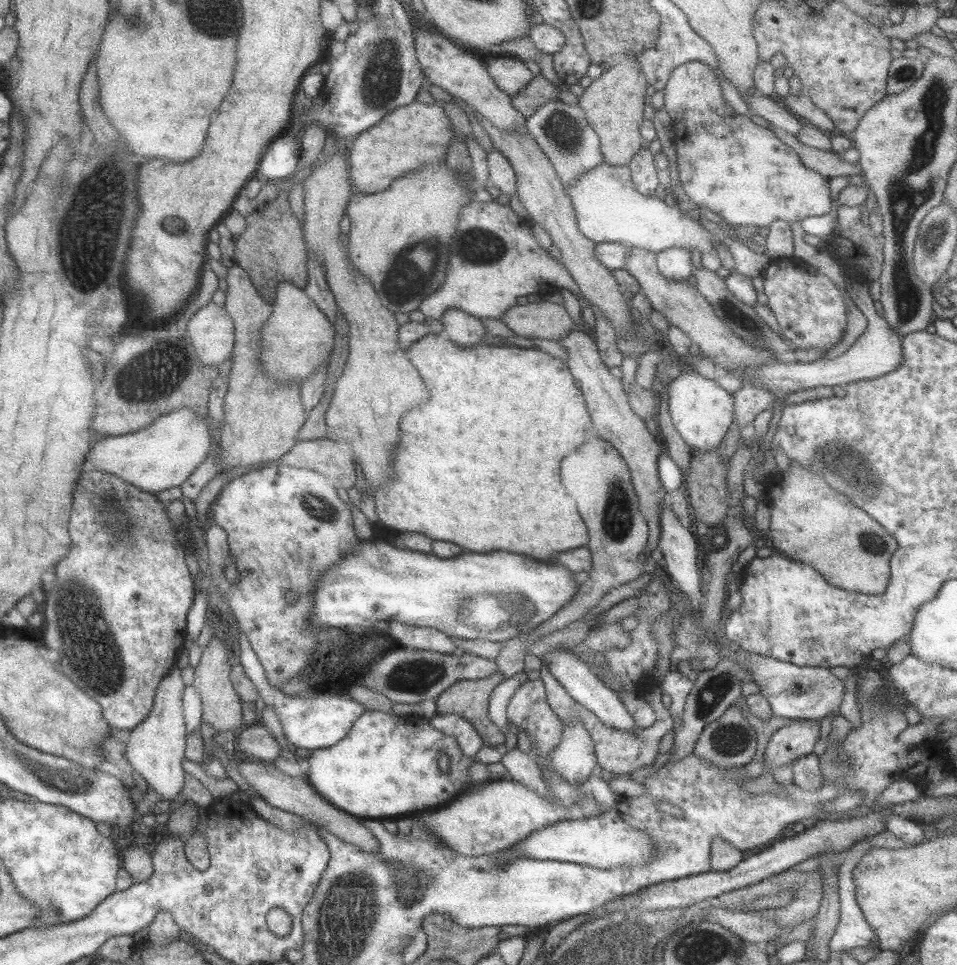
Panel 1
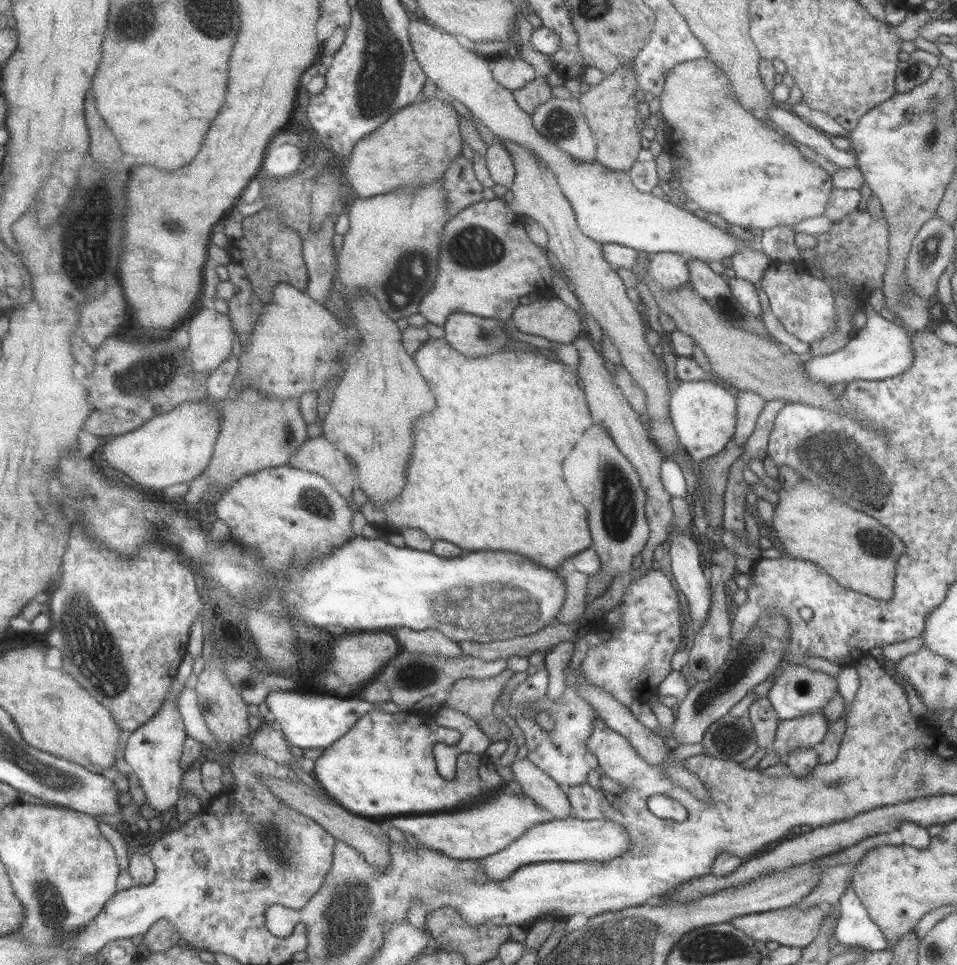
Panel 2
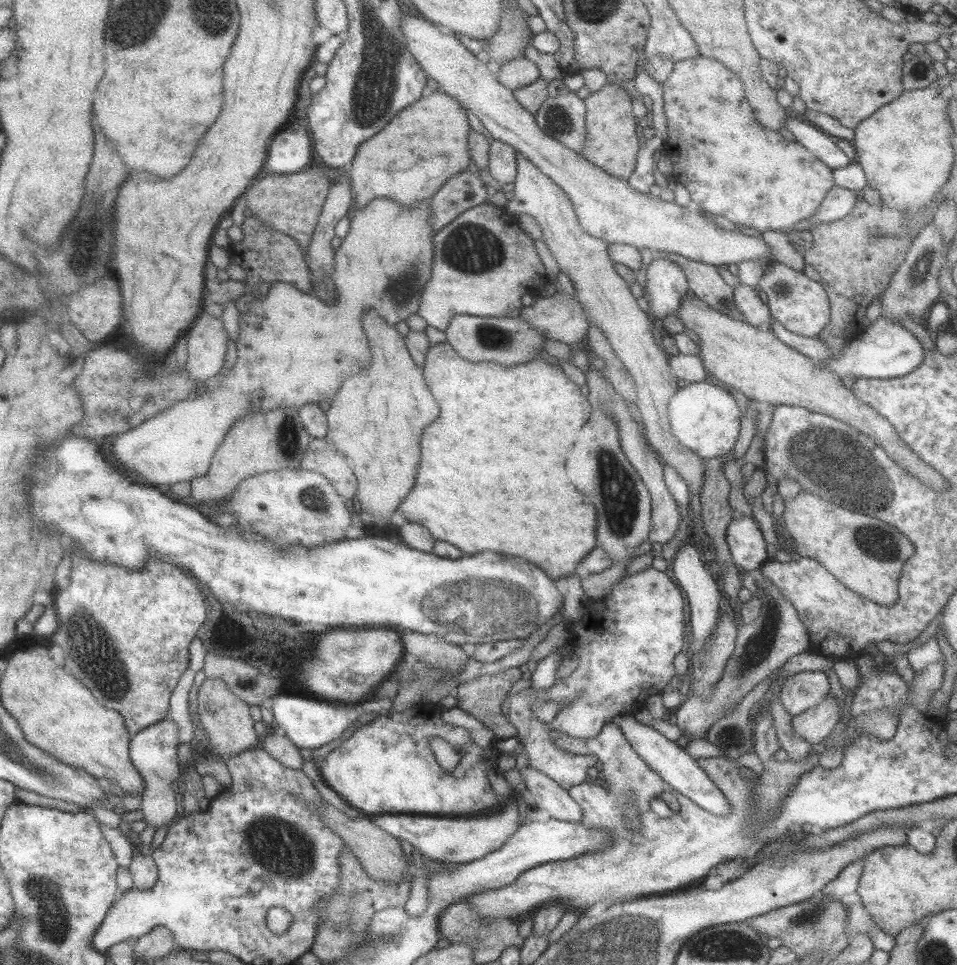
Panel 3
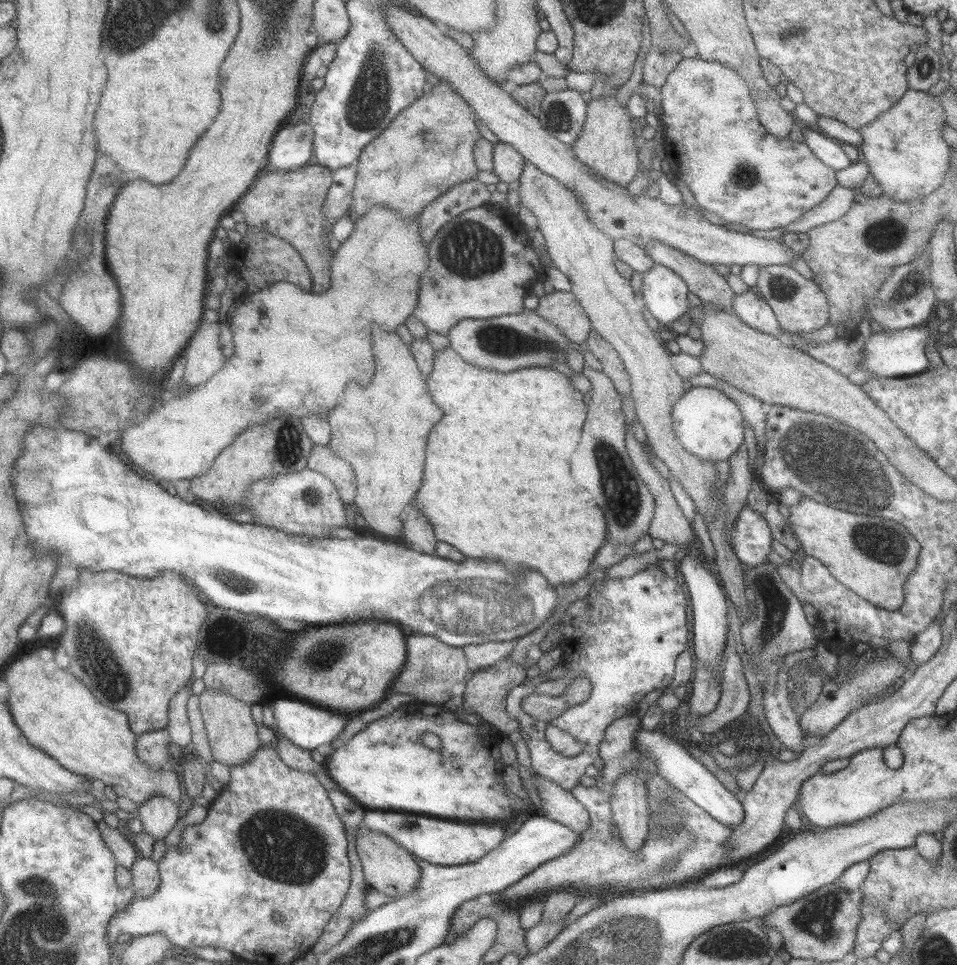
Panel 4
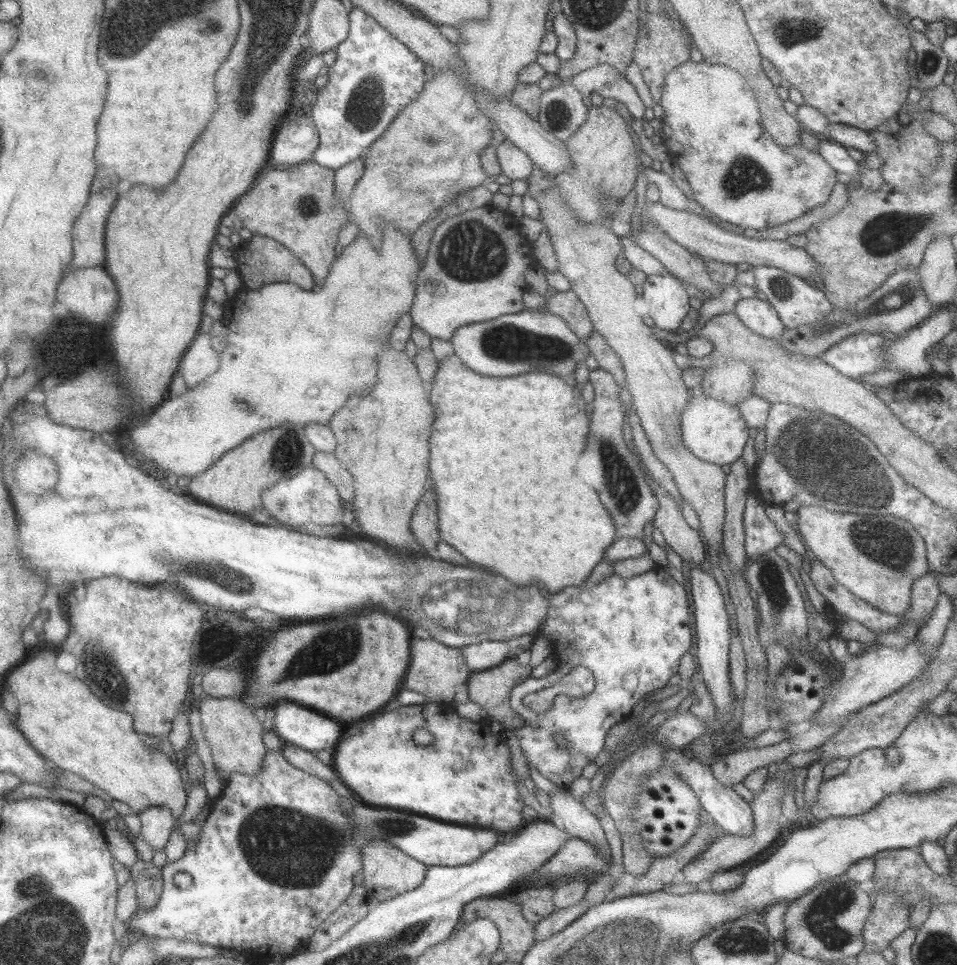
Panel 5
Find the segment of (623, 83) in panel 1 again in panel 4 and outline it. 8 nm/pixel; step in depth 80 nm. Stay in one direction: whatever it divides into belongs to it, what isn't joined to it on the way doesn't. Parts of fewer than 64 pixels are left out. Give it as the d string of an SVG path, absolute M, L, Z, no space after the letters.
M605 92L601 97L586 102L586 117L582 131L571 146L572 152L580 163L588 166L597 176L626 188L638 171L637 144L633 139L635 134L641 133L626 107L620 106L613 95Z

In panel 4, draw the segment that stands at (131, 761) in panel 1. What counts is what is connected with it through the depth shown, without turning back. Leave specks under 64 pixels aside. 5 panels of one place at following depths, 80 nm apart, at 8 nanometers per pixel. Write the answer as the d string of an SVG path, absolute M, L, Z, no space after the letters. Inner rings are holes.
M166 728L152 730L137 735L135 740L135 756L143 762L143 765L151 769L163 769L169 766L169 734ZM153 795L139 804L137 818L153 840L163 840L179 817L176 804L166 796Z

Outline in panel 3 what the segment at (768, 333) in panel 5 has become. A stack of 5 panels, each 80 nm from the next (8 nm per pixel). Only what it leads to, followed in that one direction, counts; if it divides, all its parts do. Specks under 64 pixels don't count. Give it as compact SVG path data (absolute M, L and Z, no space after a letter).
M739 283L732 289L732 292L735 308L745 317L745 322L754 327L768 330L773 318L768 306L765 306L758 298L755 289Z

